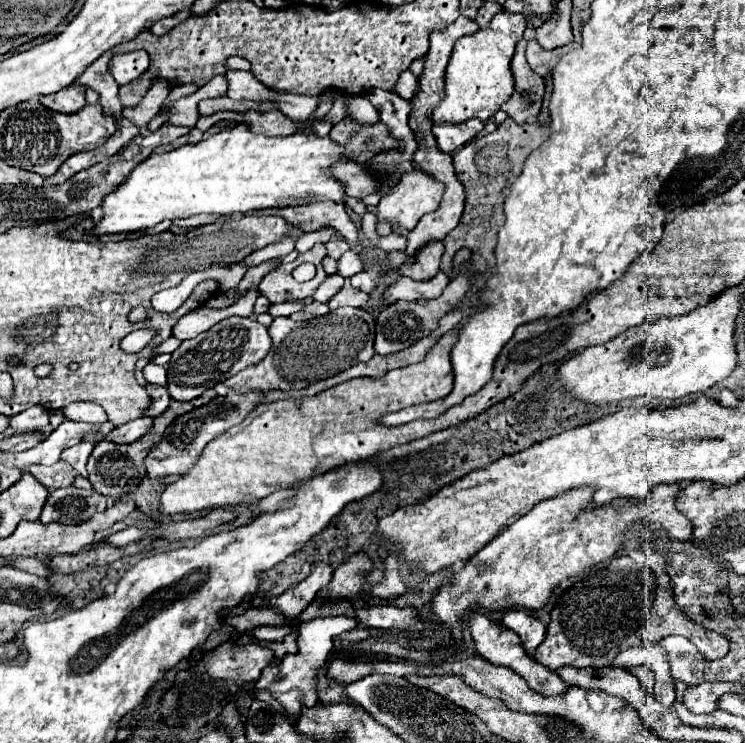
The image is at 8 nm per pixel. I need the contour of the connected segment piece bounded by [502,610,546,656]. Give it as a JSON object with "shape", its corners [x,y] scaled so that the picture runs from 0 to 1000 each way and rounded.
{"shape":[[[682,821],[677,824],[674,837],[701,859],[706,878],[717,883],[717,875],[722,872],[722,867],[730,861],[733,853],[730,837],[714,826],[706,826],[706,821]]]}

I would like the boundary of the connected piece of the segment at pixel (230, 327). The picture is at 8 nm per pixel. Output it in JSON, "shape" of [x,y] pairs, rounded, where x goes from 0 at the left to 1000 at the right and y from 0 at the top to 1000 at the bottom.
{"shape":[[[311,425],[287,436],[282,444],[266,450],[258,458],[247,458],[226,487],[226,528],[231,538],[255,541],[266,536],[274,525],[290,520],[293,514],[306,511],[311,503],[346,490],[362,471],[360,441],[344,433],[341,428]]]}

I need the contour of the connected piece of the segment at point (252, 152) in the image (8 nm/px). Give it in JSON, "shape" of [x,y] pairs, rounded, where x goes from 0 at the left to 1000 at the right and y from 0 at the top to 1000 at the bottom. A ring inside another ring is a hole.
{"shape":[[[317,167],[268,194],[204,207],[183,223],[169,245],[137,269],[140,296],[126,304],[123,315],[183,312],[207,307],[217,296],[260,288],[306,291],[314,285],[405,277],[430,269],[462,275],[462,250],[443,231],[443,223],[456,215],[462,215],[462,199],[443,183],[395,180],[365,186],[341,180],[333,167]]]}

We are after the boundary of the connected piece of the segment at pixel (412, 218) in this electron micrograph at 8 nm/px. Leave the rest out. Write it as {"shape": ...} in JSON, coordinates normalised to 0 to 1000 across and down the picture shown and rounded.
{"shape":[[[558,226],[558,231],[548,231],[526,258],[515,261],[507,275],[510,296],[523,296],[523,301],[537,301],[545,310],[553,310],[561,296],[585,283],[588,272],[596,261],[596,248],[585,245],[583,237]]]}

